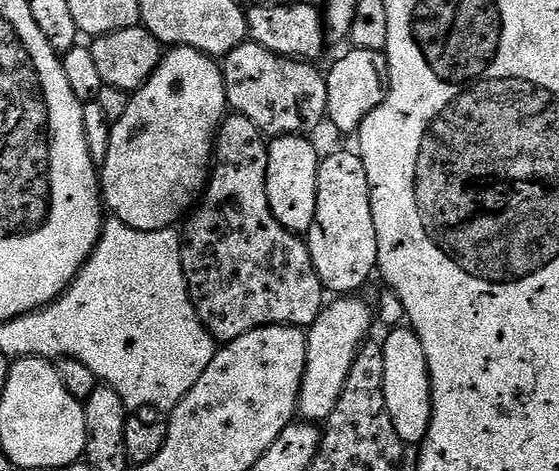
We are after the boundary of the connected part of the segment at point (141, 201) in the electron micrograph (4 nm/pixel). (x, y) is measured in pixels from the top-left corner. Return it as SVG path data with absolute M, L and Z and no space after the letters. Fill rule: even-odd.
M177 46L169 49L161 57L158 68L144 81L144 85L135 91L128 99L126 116L122 120L111 123L110 148L106 152L104 165L99 167L100 192L103 205L111 217L117 218L122 224L126 224L135 230L166 230L175 227L181 221L180 214L187 215L197 205L198 199L203 195L204 188L210 177L210 163L214 158L214 139L219 131L220 123L226 117L228 101L224 95L224 76L217 59L209 58L208 55L198 52L189 46Z

